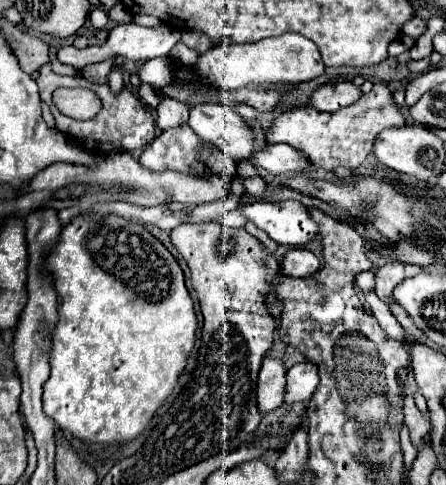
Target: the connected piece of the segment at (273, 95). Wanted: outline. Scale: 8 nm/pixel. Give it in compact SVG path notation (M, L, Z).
M239 89L239 91L223 91L223 99L221 99L225 105L231 105L231 103L237 103L237 101L243 101L247 105L253 105L255 109L259 111L269 111L271 107L275 107L275 103L279 101L279 91L277 89L269 89L269 91L263 91L263 89Z

